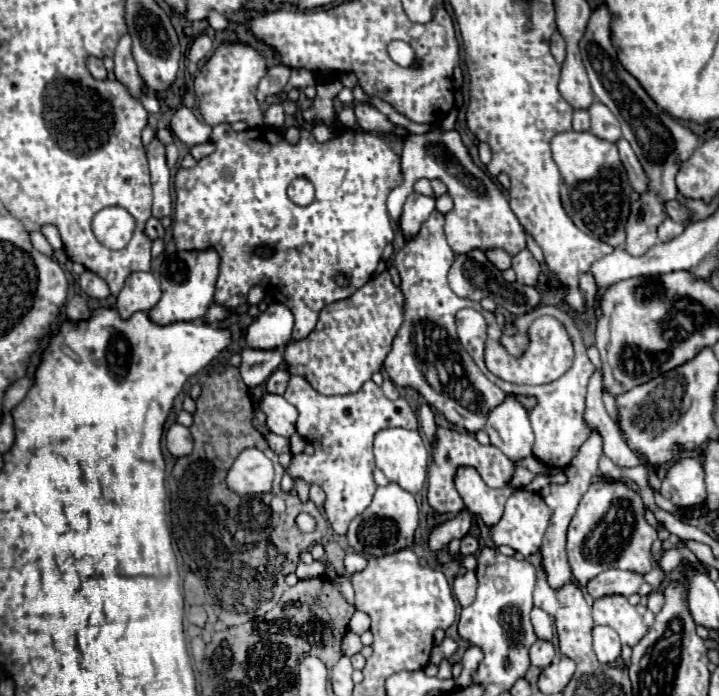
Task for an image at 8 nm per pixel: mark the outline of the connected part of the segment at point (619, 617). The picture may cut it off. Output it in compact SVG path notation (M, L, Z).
M612 595L596 599L592 605L596 625L612 627L622 643L634 647L654 623L654 613L648 607L632 607L626 597Z

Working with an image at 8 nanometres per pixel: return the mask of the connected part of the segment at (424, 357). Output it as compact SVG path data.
M436 211L428 217L426 225L422 225L418 237L396 253L396 269L402 279L400 291L404 293L404 323L392 341L384 369L394 385L414 387L430 405L444 413L450 423L476 433L484 427L488 413L502 403L506 393L480 373L458 341L454 319L458 309L472 307L486 319L494 319L494 313L484 311L480 303L458 297L450 289L446 275L454 257L456 255L444 237L444 215Z

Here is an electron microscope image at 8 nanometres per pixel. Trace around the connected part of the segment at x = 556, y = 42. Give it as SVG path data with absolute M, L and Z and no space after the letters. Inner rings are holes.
M558 31L550 37L550 53L554 55L554 59L556 59L558 63L562 63L564 57L566 57L566 45L564 45L564 39L560 37Z

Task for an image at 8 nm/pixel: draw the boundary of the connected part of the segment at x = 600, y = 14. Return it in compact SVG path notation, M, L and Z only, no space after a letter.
M600 3L592 9L588 27L584 31L584 37L580 39L580 53L584 61L584 69L588 73L592 91L598 101L602 101L620 121L622 125L622 137L632 145L638 161L644 167L644 173L648 177L648 189L640 193L638 205L632 205L628 223L626 223L626 251L632 255L644 255L652 245L658 243L656 229L658 225L668 217L666 203L678 197L676 189L676 173L680 165L694 153L698 147L698 137L684 127L680 121L664 113L640 87L640 83L620 65L616 57L616 49L610 43L610 13L606 9L606 3Z

